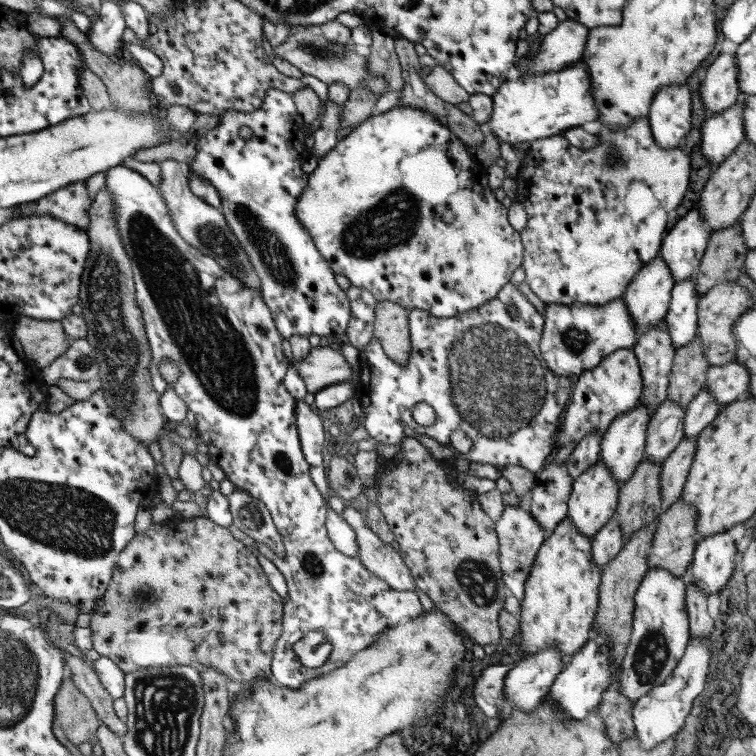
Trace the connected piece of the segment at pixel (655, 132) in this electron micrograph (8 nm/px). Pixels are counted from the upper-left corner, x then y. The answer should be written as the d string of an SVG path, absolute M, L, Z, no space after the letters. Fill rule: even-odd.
M685 84L660 87L659 91L653 95L646 116L654 143L659 149L681 146L681 140L691 125L691 110L691 96L689 96L689 88Z

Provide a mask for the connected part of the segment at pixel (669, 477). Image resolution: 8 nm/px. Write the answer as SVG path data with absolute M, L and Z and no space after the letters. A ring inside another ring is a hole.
M684 436L661 464L660 507L663 510L680 498L680 493L693 460L695 447L696 436L690 436L689 438Z

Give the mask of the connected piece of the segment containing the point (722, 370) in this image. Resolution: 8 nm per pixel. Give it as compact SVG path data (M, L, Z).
M729 361L706 370L704 388L721 406L742 398L748 390L749 375L740 361Z

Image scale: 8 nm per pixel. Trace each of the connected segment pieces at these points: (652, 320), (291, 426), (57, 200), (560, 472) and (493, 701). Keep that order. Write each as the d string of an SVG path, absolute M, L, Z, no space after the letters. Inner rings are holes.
M657 255L627 283L621 296L636 332L646 332L664 320L675 284L666 262Z
M117 166L109 168L106 171L106 177L104 180L104 186L110 192L112 199L114 200L115 211L115 228L119 232L121 244L125 249L126 255L129 257L132 267L132 279L134 282L134 299L137 306L140 308L142 319L144 320L144 331L148 340L149 352L150 352L150 381L154 391L157 394L163 394L167 389L173 390L175 394L185 403L187 409L193 412L195 417L195 430L197 432L197 439L205 444L208 448L209 457L208 460L214 462L224 472L224 478L234 484L235 489L245 491L253 498L257 498L264 505L268 513L272 518L272 523L277 529L281 542L283 543L285 554L284 556L275 556L272 550L269 550L263 543L258 543L255 547L258 551L267 558L273 565L276 566L277 571L281 573L286 583L287 596L282 598L282 620L281 620L281 635L276 640L273 647L272 657L270 660L270 674L271 678L284 687L295 690L299 688L303 683L308 680L317 678L323 674L327 674L329 671L339 668L344 665L348 660L351 660L357 652L371 646L376 642L377 637L389 629L397 625L401 625L407 620L413 620L424 612L421 604L419 603L419 596L417 590L393 590L383 580L379 580L377 576L373 576L371 572L361 561L357 560L357 557L350 557L337 551L333 544L327 539L325 527L323 521L325 520L325 510L327 510L326 502L323 500L322 494L317 490L317 487L311 480L308 468L309 465L304 459L303 453L300 449L300 442L298 439L298 432L295 424L295 405L296 400L287 392L287 389L283 386L282 380L287 372L288 361L281 351L281 339L282 336L275 328L272 321L269 309L265 306L265 303L261 300L260 293L255 292L252 288L245 288L240 280L233 278L228 272L224 271L219 264L216 263L212 257L202 255L196 248L193 248L190 244L187 244L173 228L171 224L171 218L169 218L169 209L166 207L163 197L160 195L159 190L152 185L143 175L134 170L127 169L123 166ZM161 359L169 359L173 363L177 364L177 378L173 382L167 382L162 374L157 372L157 363ZM318 630L324 632L323 638L327 639L329 643L333 645L333 649L329 653L327 660L317 668L308 669L305 668L300 662L297 656L293 654L292 644L297 640L303 638L307 632Z
M85 181L72 182L56 191L42 196L30 203L21 203L13 217L29 217L31 215L49 215L85 231L87 229L87 212L94 200L87 192Z
M550 458L535 473L527 509L545 534L550 533L567 516L566 502L572 482L566 469L566 460L557 465Z
M489 664L472 684L470 694L473 694L473 702L490 719L496 720L499 714L505 714L507 710L508 702L505 701L505 694L502 694L502 686L510 667L509 664Z

